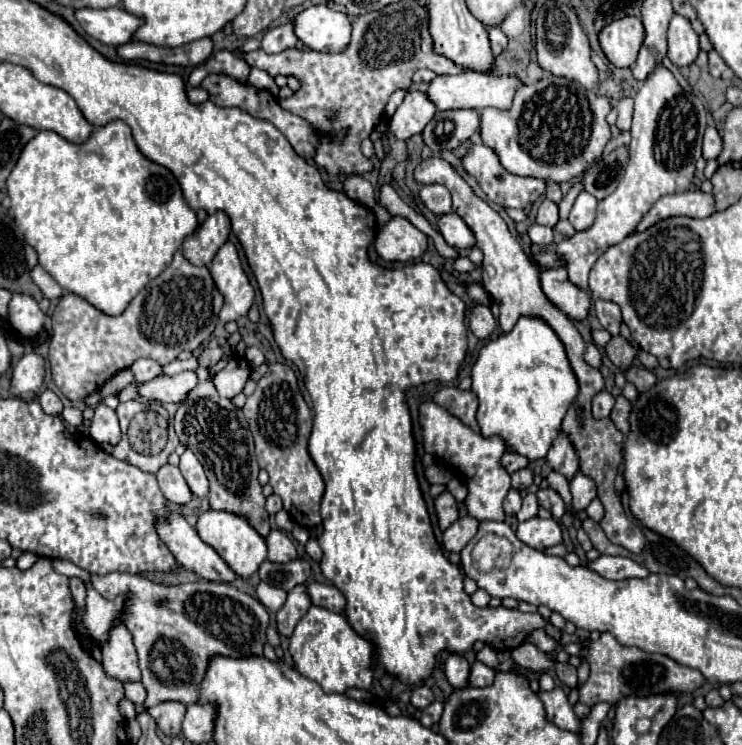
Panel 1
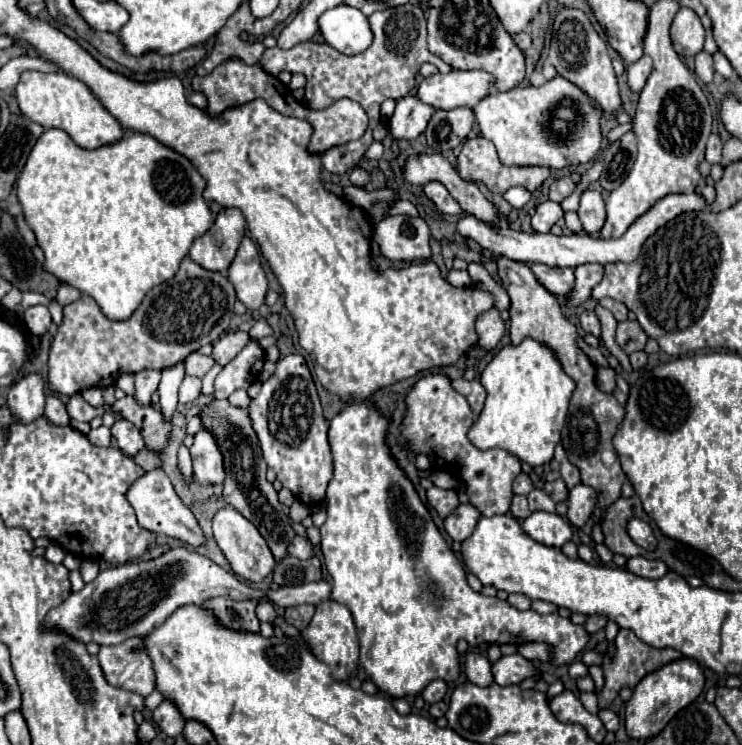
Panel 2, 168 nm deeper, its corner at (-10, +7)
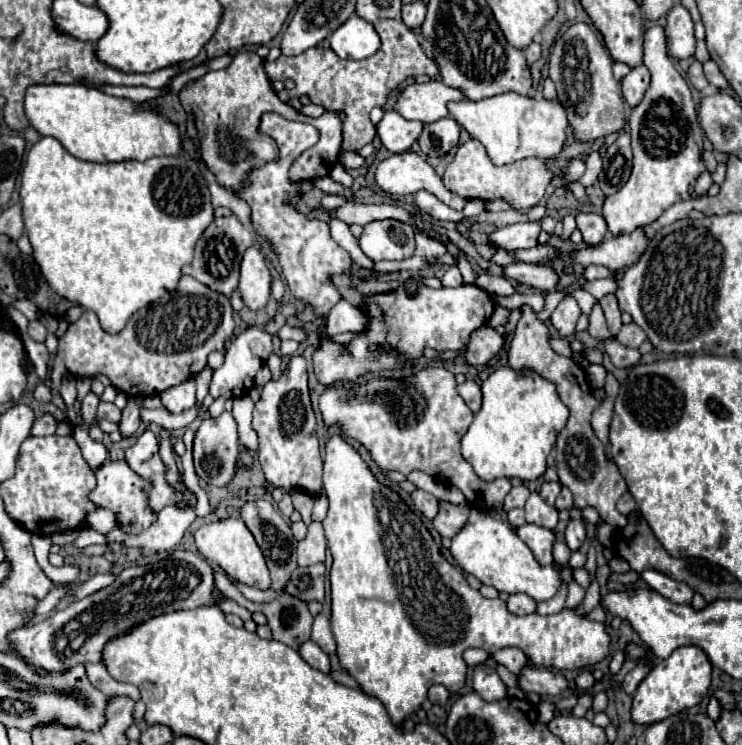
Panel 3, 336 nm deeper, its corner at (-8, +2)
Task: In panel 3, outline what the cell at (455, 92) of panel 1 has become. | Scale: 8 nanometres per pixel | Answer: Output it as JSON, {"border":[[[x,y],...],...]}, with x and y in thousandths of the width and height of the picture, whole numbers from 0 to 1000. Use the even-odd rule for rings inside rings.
{"border":[[[577,109],[577,111],[558,111],[550,114],[531,146],[547,160],[563,160],[569,165],[585,165],[590,160],[604,157],[604,138],[625,136],[625,125],[620,119],[604,117],[596,109]]]}

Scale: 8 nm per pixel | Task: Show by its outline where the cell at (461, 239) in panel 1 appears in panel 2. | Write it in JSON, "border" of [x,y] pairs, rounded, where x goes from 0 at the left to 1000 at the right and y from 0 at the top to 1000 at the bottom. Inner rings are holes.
{"border":[[[933,258],[933,260],[903,260],[895,263],[892,268],[887,268],[871,287],[865,287],[844,311],[841,317],[830,319],[830,322],[814,322],[806,317],[792,317],[792,314],[768,314],[768,317],[747,317],[747,314],[706,314],[706,311],[695,311],[690,306],[663,306],[655,298],[625,287],[617,298],[617,311],[628,319],[642,322],[650,333],[663,336],[668,344],[679,344],[687,346],[693,352],[709,352],[709,354],[736,354],[736,357],[765,357],[765,360],[776,360],[792,352],[806,352],[806,354],[819,354],[819,352],[854,352],[863,341],[865,328],[871,325],[873,317],[879,317],[892,301],[903,298],[906,293],[911,293],[914,287],[922,285],[933,285],[933,282],[949,282],[951,271],[943,260]]]}

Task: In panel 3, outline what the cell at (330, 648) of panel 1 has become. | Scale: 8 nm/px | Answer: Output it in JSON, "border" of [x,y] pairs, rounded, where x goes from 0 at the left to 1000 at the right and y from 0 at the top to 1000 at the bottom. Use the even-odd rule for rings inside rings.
{"border":[[[429,823],[423,828],[423,839],[420,839],[420,860],[426,866],[431,866],[431,871],[439,877],[439,879],[453,879],[453,858],[447,852],[447,844],[445,844],[445,834],[437,823]]]}

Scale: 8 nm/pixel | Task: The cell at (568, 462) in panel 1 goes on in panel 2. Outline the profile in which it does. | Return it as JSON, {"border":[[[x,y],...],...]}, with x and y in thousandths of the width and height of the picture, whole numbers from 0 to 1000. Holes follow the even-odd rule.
{"border":[[[752,596],[749,599],[749,615],[755,615],[755,636],[757,636],[757,644],[763,647],[765,658],[771,658],[776,650],[782,650],[782,639],[779,639],[779,628],[774,628],[765,617],[763,617],[763,609],[760,609],[760,601]]]}

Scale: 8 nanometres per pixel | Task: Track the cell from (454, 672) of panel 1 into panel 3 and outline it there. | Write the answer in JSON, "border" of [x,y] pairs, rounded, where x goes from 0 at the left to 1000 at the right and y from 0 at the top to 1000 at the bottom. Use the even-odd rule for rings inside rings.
{"border":[[[644,893],[639,898],[636,922],[647,936],[652,936],[652,941],[671,941],[682,936],[682,919],[660,893]]]}

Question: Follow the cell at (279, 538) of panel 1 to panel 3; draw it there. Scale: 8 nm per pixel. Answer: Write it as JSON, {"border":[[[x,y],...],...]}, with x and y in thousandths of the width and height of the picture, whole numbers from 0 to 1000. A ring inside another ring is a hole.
{"border":[[[420,702],[415,707],[412,723],[402,729],[402,758],[412,761],[412,758],[434,756],[437,745],[439,745],[439,721],[434,702]]]}

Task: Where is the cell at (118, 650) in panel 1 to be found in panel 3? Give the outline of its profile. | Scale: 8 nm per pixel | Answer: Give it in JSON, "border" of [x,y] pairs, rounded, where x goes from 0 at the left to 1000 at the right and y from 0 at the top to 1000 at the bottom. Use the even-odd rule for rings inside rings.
{"border":[[[119,890],[116,893],[116,903],[119,903],[119,911],[121,917],[135,925],[140,933],[146,936],[156,936],[156,933],[170,933],[181,941],[189,938],[189,925],[183,919],[175,919],[175,917],[162,917],[156,914],[146,898],[140,898],[140,890]]]}

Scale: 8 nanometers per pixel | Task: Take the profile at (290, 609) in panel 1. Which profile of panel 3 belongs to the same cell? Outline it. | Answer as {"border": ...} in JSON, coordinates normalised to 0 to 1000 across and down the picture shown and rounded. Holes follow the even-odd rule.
{"border":[[[377,796],[369,807],[353,809],[345,817],[361,828],[361,839],[367,842],[372,860],[402,871],[402,866],[418,858],[420,826],[410,807]]]}

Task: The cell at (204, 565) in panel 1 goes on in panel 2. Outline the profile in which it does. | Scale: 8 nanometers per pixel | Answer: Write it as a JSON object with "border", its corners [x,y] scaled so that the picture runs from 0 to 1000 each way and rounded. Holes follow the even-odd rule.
{"border":[[[208,628],[194,634],[173,658],[170,658],[170,671],[175,674],[175,679],[183,685],[183,695],[186,703],[208,717],[224,717],[240,725],[253,728],[256,733],[270,733],[275,730],[275,717],[261,695],[261,690],[245,677],[245,671],[240,668],[229,642],[224,639],[224,634],[218,628]]]}

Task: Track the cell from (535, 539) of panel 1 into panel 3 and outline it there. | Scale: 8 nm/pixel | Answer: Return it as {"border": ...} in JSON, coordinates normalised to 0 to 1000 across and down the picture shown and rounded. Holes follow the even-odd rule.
{"border":[[[709,702],[704,707],[695,710],[698,721],[717,737],[720,748],[730,756],[730,758],[739,758],[744,756],[744,737],[747,737],[747,726],[749,726],[749,718],[744,710],[733,710],[730,705],[717,705],[717,702]]]}

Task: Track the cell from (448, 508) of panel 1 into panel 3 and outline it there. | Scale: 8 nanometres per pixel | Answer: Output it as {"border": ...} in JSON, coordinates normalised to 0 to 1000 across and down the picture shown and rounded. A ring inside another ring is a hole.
{"border":[[[561,656],[561,659],[555,662],[555,672],[558,672],[561,683],[563,683],[571,694],[577,694],[577,697],[585,697],[588,689],[593,686],[593,670],[585,667],[585,664],[580,664],[580,662],[574,662],[574,659]]]}

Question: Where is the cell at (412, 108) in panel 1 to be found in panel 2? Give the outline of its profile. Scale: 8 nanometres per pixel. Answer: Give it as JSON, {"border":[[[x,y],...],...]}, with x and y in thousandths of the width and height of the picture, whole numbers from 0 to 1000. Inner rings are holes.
{"border":[[[544,129],[534,137],[534,148],[523,161],[523,174],[534,188],[558,188],[563,185],[585,153],[585,145],[569,140],[561,129]]]}

